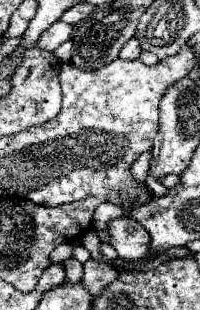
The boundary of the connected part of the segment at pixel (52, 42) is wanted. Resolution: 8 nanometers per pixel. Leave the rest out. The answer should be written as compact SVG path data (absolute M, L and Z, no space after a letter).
M57 21L49 29L45 29L45 33L41 33L41 37L39 37L35 47L43 49L43 51L55 51L69 37L71 37L71 25L67 25L63 21Z

